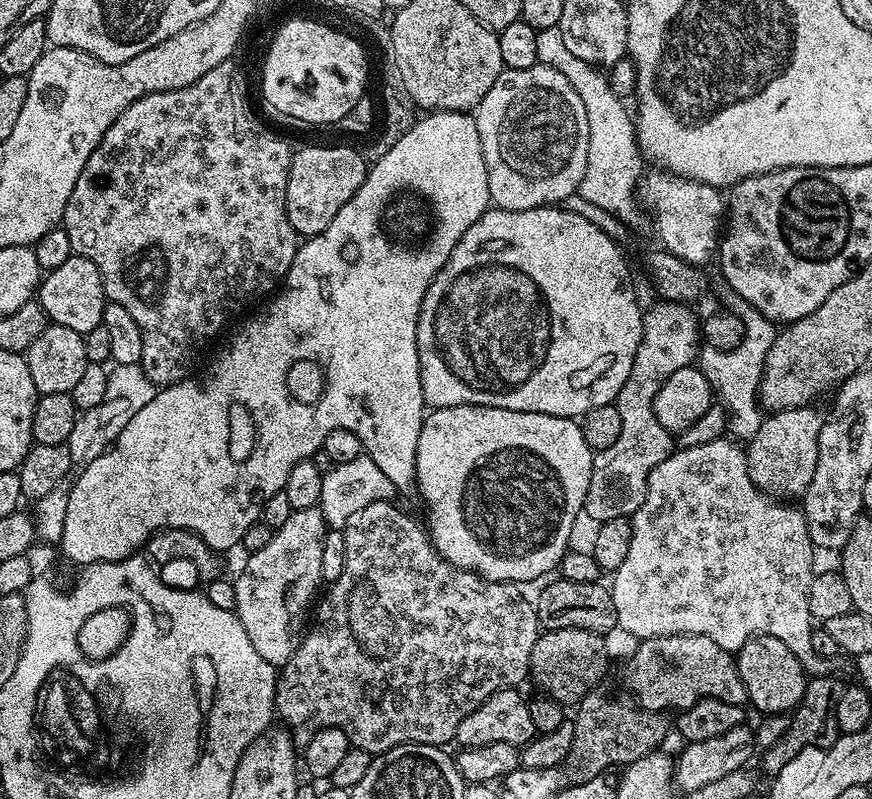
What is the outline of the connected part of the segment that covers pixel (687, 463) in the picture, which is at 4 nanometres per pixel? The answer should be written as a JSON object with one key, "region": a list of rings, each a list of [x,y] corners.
{"region":[[[721,438],[714,442],[706,442],[706,446],[680,448],[673,451],[672,455],[667,456],[658,466],[654,466],[654,470],[648,476],[646,498],[642,502],[642,506],[638,506],[638,510],[630,518],[632,522],[630,551],[622,561],[622,566],[618,566],[611,577],[613,580],[612,584],[610,583],[610,591],[619,631],[629,632],[630,635],[636,636],[637,641],[649,640],[655,636],[669,636],[670,634],[705,636],[710,638],[710,642],[718,642],[718,646],[722,646],[722,650],[733,654],[739,652],[752,636],[773,636],[778,638],[778,642],[786,642],[790,654],[794,654],[794,658],[800,660],[800,665],[804,667],[804,671],[809,677],[827,676],[833,671],[833,661],[819,656],[814,650],[810,627],[808,628],[810,617],[806,611],[806,593],[814,575],[814,567],[812,568],[814,545],[808,533],[804,513],[799,507],[787,508],[784,505],[787,503],[761,492],[758,486],[754,486],[754,482],[750,482],[745,449],[739,443],[736,445],[731,442],[736,443],[731,439]]]}

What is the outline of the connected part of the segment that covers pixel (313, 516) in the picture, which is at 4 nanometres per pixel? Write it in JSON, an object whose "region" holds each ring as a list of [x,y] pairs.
{"region":[[[319,506],[294,510],[286,523],[273,531],[270,542],[247,557],[240,577],[235,577],[236,617],[246,626],[246,635],[254,642],[254,650],[266,662],[283,666],[294,654],[292,640],[288,640],[288,620],[300,612],[304,600],[314,600],[316,587],[321,587],[322,542],[327,531],[328,523]]]}

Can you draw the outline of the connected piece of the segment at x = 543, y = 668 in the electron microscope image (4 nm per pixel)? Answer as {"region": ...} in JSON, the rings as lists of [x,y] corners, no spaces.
{"region":[[[567,628],[566,630],[546,630],[543,631],[539,638],[535,640],[533,647],[533,653],[530,654],[530,668],[529,675],[532,682],[536,682],[537,686],[542,688],[541,690],[547,697],[551,697],[554,701],[559,702],[563,705],[569,706],[578,703],[585,695],[591,693],[597,686],[595,686],[604,676],[606,672],[606,666],[608,664],[608,654],[606,652],[606,644],[604,642],[605,637],[601,633],[596,633],[592,631],[582,630],[581,628]]]}

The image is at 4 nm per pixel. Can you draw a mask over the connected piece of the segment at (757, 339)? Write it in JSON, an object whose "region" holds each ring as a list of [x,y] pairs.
{"region":[[[721,283],[720,304],[721,309],[738,314],[744,323],[744,337],[739,346],[729,352],[717,352],[714,358],[716,360],[699,361],[698,367],[704,373],[704,377],[710,382],[715,399],[725,412],[728,413],[727,431],[733,437],[747,442],[751,440],[754,434],[758,434],[760,422],[762,419],[762,405],[760,402],[760,379],[764,373],[764,363],[766,354],[770,346],[774,346],[777,325],[771,320],[767,320],[761,312],[754,310],[750,302],[746,302],[736,293],[729,284]]]}

